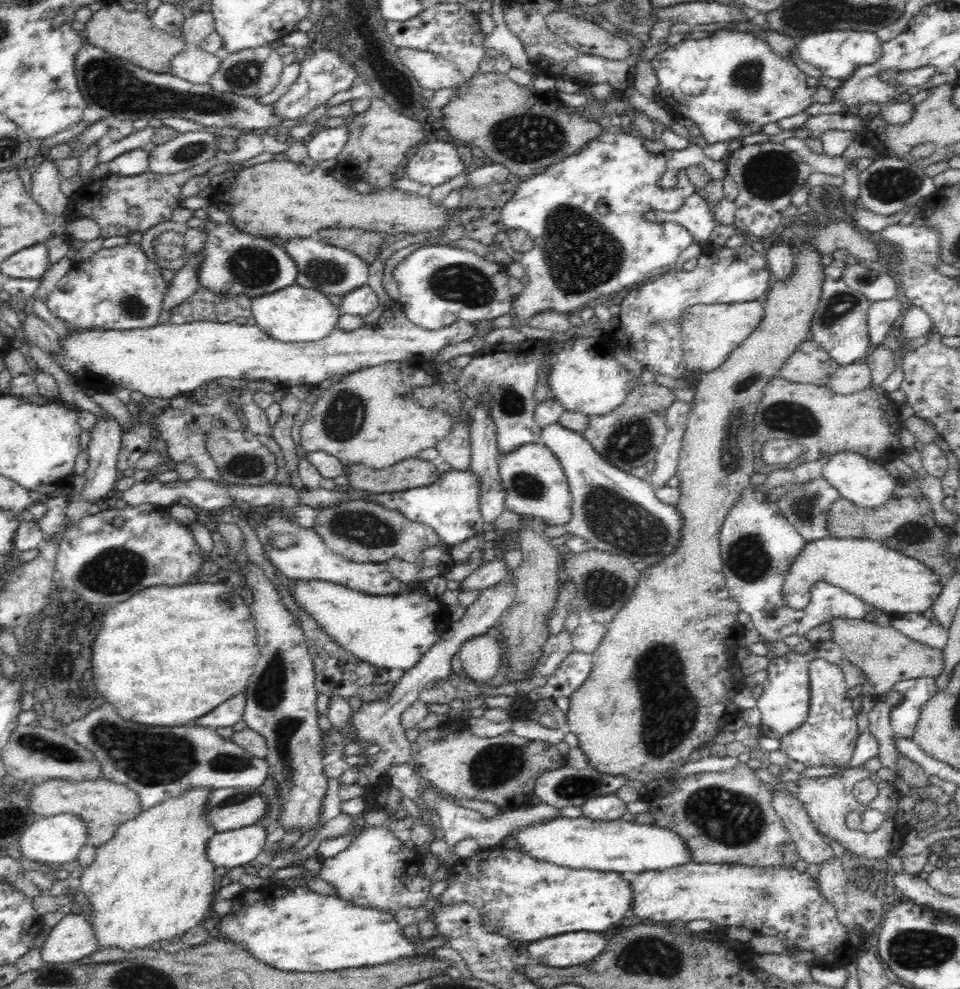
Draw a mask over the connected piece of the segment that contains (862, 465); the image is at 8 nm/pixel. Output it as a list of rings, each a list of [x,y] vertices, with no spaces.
[[[850,452],[830,456],[829,461],[823,466],[821,476],[838,491],[841,498],[862,508],[876,508],[886,504],[900,483],[886,471],[884,465],[870,462],[869,458]]]

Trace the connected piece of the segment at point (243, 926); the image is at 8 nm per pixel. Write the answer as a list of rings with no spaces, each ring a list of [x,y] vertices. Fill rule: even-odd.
[[[302,885],[291,889],[288,894],[276,897],[259,897],[251,892],[244,894],[240,908],[222,917],[218,923],[219,934],[234,944],[250,951],[254,959],[276,970],[290,973],[322,973],[327,971],[381,965],[412,956],[432,956],[436,949],[447,946],[448,939],[439,934],[429,940],[412,943],[403,934],[403,929],[394,915],[368,906],[354,906],[353,902],[334,895],[322,895]]]

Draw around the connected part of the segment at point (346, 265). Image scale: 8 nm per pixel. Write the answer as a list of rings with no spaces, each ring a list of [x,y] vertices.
[[[292,238],[283,248],[294,260],[298,269],[296,285],[314,288],[326,296],[342,296],[367,284],[369,264],[350,251],[319,242],[318,238]]]

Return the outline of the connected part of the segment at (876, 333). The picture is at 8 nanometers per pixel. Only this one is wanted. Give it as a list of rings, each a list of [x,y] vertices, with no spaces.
[[[886,299],[870,304],[868,310],[867,331],[872,349],[882,345],[886,334],[896,325],[898,318],[905,312],[902,299]]]

